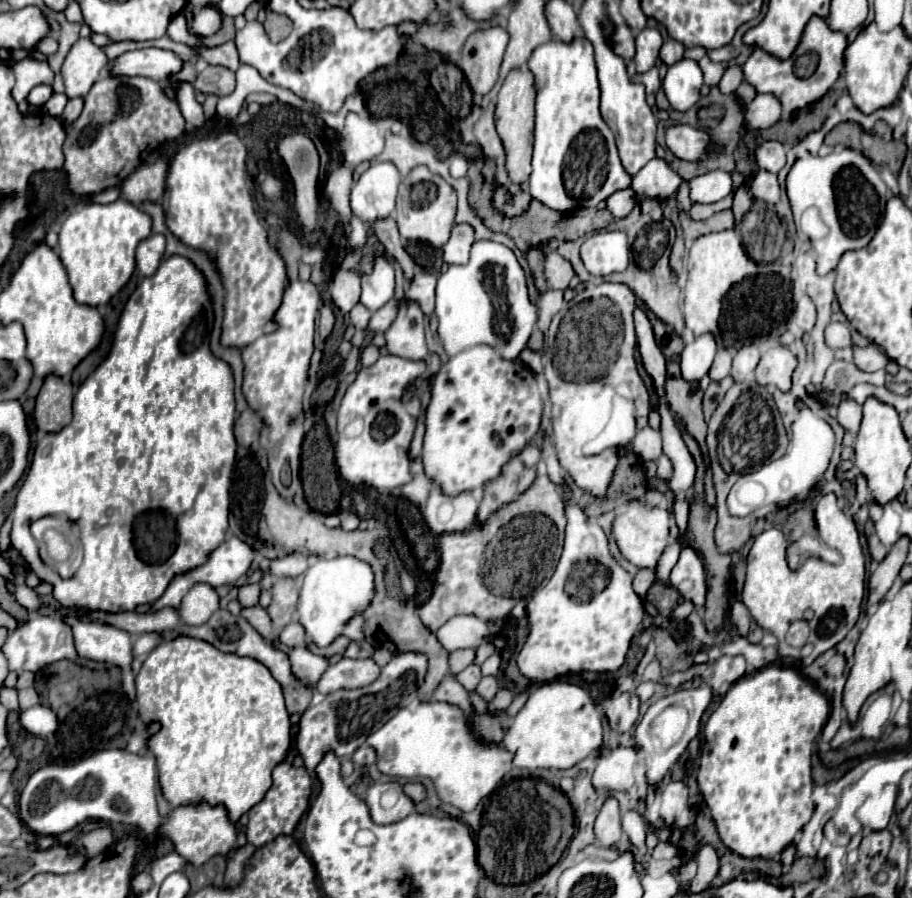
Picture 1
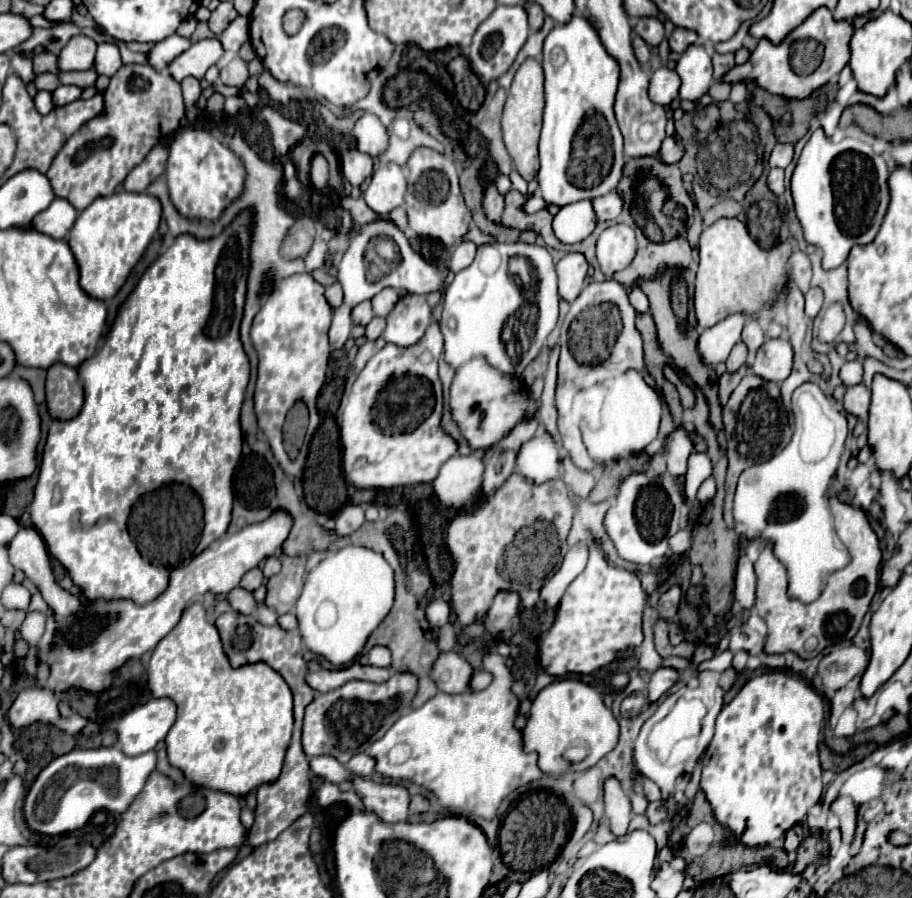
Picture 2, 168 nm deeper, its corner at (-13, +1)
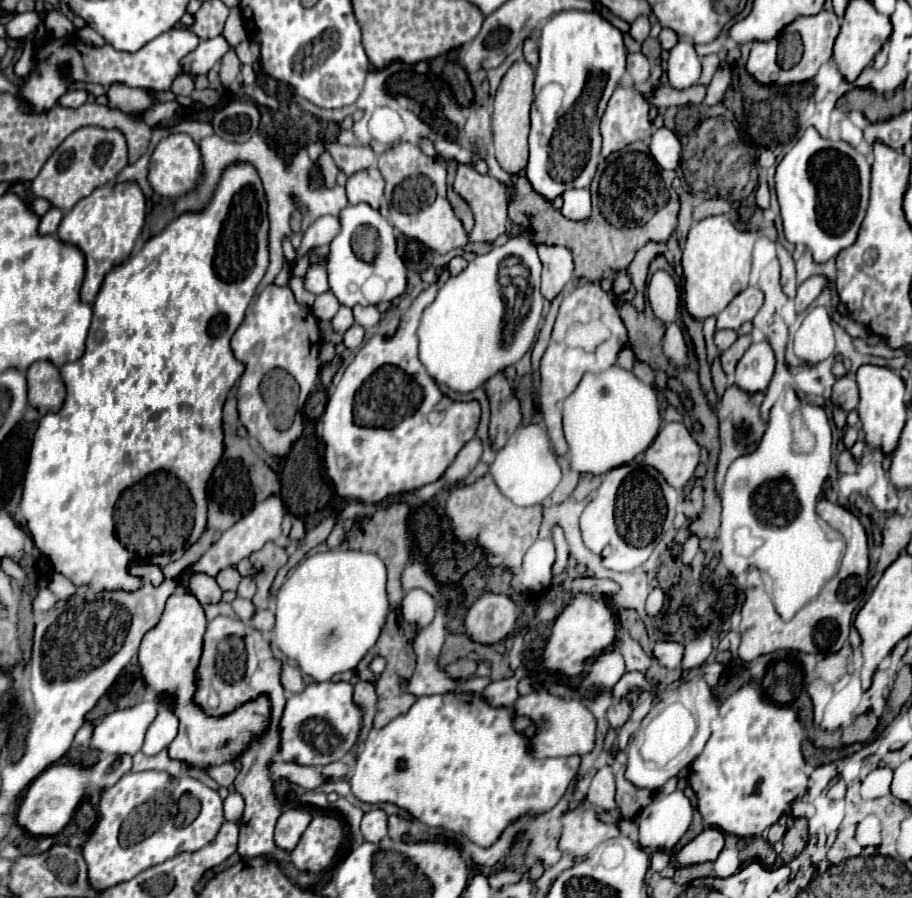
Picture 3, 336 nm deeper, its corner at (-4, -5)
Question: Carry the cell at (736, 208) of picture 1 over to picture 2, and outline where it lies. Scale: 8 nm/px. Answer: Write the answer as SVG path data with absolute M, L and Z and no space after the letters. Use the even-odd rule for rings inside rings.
M718 219L714 225L706 227L700 235L700 265L696 275L694 307L696 319L702 329L708 329L736 311L754 317L760 305L768 303L776 289L786 291L790 283L788 261L774 257L772 251L758 247L750 237L745 223L738 219Z

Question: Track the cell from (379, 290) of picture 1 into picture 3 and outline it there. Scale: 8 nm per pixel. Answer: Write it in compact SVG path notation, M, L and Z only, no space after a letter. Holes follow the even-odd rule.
M355 305L353 307L353 317L355 317L355 323L361 325L361 327L373 327L379 323L379 311L377 307L363 307L363 305Z

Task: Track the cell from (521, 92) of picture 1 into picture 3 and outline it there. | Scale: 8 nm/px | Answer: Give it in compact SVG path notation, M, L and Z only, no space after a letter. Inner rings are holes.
M515 61L503 75L493 101L491 129L495 141L495 157L499 165L511 175L519 173L528 161L529 109L533 101L533 77L535 77L533 67L527 61Z

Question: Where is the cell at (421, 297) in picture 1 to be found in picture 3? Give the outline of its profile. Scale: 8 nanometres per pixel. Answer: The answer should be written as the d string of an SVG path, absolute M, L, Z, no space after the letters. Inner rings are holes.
M347 205L339 213L339 223L341 223L341 231L329 245L329 265L327 265L329 287L333 295L339 299L339 303L345 307L353 307L359 303L377 305L379 301L391 301L399 297L407 289L407 269L395 251L395 233L391 223L369 205ZM363 225L377 229L379 235L379 249L375 251L371 261L359 257L351 247L351 237Z

